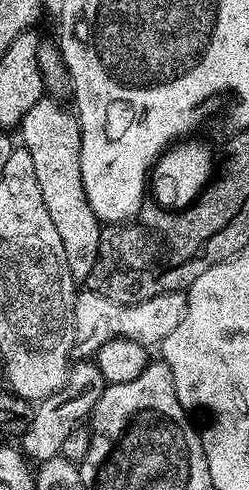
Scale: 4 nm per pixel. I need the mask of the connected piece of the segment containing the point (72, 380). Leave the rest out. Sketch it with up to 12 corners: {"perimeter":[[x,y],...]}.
{"perimeter":[[76,363],[20,436],[31,461],[59,454],[108,385]]}

